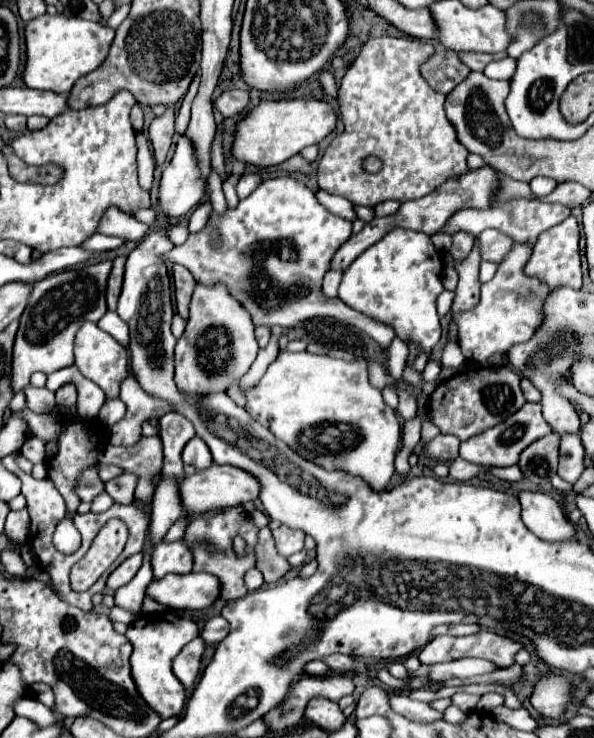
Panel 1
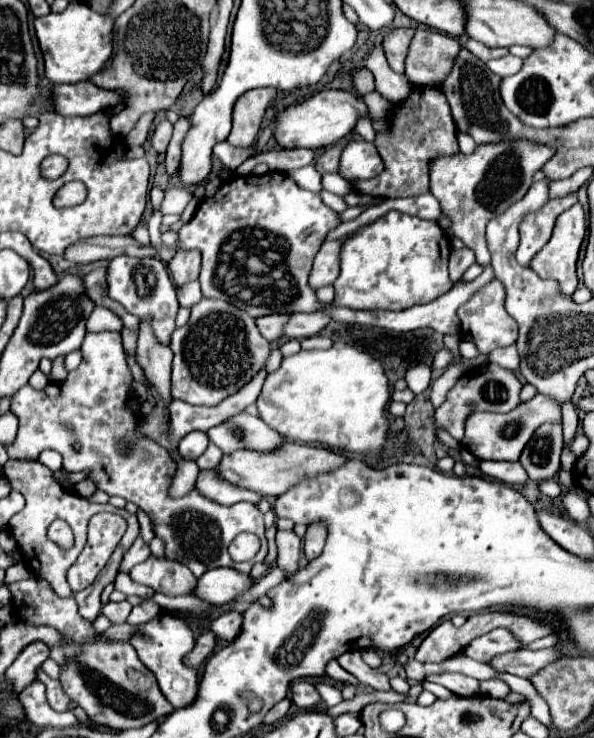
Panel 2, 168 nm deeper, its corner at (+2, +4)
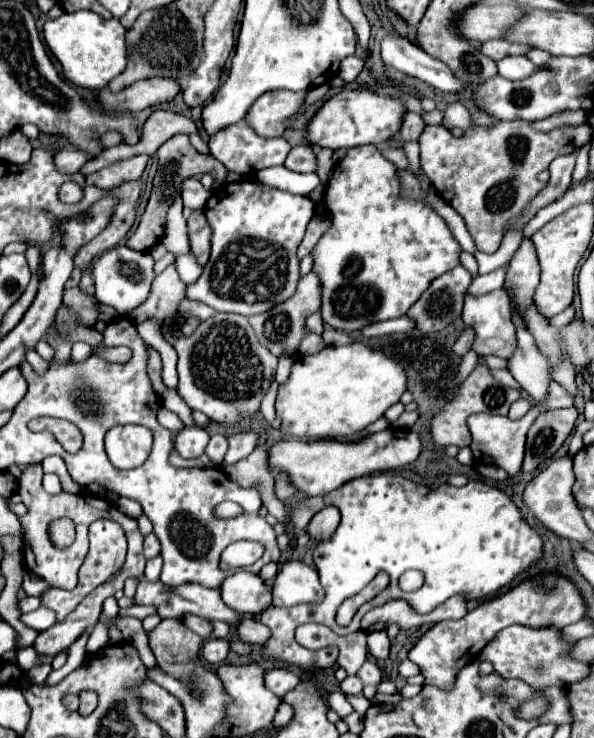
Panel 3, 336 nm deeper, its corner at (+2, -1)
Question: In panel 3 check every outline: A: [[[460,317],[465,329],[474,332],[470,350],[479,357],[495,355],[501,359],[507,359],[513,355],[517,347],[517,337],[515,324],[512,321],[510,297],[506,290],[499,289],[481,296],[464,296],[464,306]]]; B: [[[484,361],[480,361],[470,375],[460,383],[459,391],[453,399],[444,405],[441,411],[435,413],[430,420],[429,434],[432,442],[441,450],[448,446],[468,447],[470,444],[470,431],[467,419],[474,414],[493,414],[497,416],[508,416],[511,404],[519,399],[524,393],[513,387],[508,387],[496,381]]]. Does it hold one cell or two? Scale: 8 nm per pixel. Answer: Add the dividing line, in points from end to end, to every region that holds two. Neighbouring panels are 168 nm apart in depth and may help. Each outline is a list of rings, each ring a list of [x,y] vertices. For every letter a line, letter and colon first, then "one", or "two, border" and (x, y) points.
A: one
B: one

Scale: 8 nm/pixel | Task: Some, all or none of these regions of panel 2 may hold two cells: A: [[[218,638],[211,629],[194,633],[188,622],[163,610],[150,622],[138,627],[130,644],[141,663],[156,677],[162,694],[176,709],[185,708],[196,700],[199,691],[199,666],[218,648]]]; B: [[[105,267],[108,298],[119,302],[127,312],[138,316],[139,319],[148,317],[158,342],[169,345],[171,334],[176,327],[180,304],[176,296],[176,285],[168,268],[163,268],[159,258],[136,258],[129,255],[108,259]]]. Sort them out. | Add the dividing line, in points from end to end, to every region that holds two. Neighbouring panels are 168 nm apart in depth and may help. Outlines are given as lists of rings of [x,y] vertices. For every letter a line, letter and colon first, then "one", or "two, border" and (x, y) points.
A: two, border (196, 636), (194, 645), (184, 657), (184, 661), (190, 667), (197, 668)
B: one

